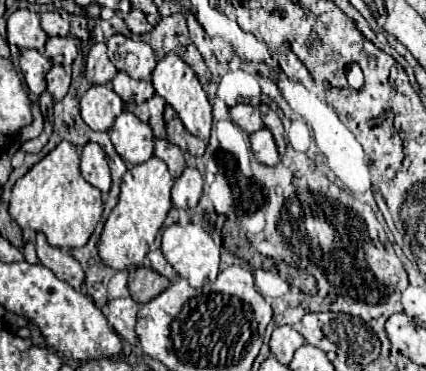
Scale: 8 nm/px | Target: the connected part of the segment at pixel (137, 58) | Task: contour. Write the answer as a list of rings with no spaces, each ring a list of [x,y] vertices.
[[[113,35],[107,39],[107,49],[111,63],[133,79],[149,79],[157,65],[153,49],[141,39]]]

